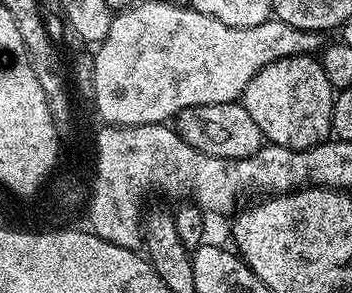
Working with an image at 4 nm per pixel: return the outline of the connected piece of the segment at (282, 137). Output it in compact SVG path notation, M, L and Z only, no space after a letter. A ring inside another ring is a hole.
M314 56L286 57L269 63L245 87L241 102L257 123L264 138L272 145L290 149L308 149L320 145L332 136L331 116L336 90L332 89L325 71L321 71Z

